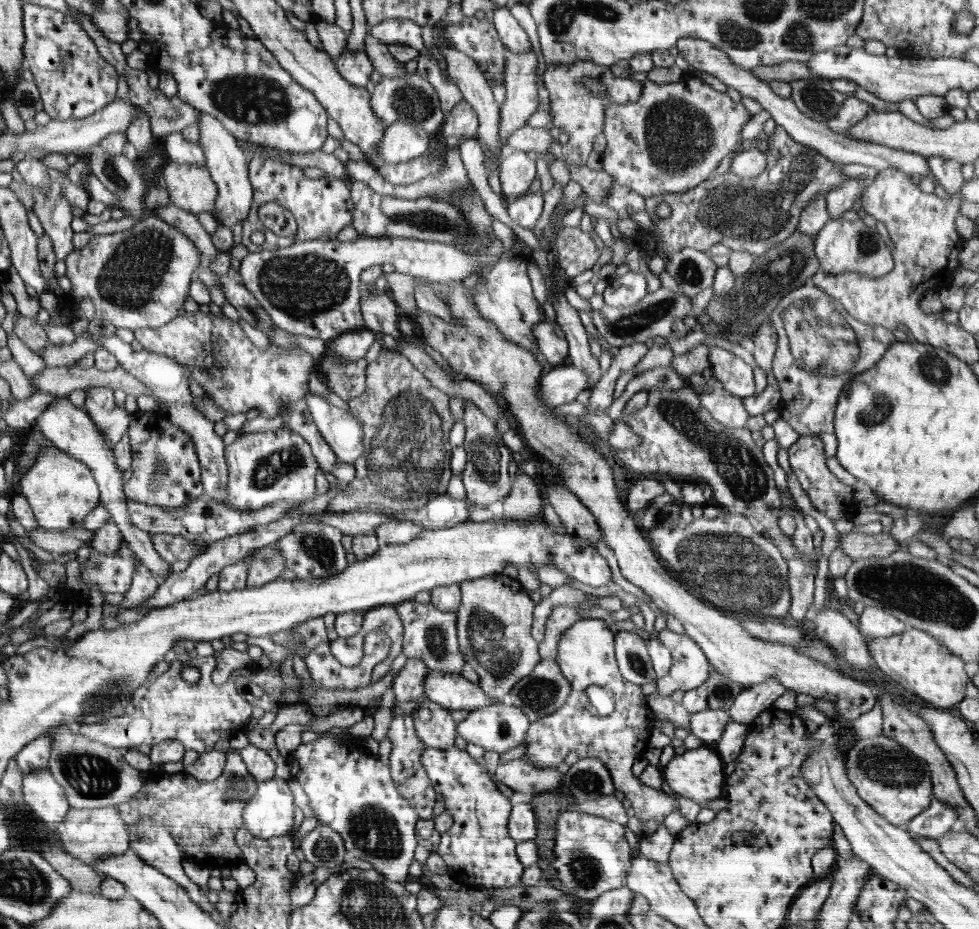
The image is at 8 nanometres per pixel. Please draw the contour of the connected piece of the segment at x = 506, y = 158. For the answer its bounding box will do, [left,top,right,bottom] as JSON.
[499,149,537,199]

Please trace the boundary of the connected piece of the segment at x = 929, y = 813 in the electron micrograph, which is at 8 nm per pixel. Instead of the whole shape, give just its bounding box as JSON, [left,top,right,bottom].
[905,800,959,839]

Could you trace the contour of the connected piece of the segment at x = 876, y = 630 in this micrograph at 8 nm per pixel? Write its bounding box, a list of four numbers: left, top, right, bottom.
[858,607,907,639]

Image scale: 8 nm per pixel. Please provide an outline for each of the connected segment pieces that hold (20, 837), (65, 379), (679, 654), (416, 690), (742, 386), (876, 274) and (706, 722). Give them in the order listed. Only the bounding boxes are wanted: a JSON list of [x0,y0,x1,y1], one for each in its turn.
[[1,798,103,894],[28,363,153,397],[656,628,711,696],[391,658,428,706],[708,347,755,398],[814,217,894,278],[690,709,732,747]]

